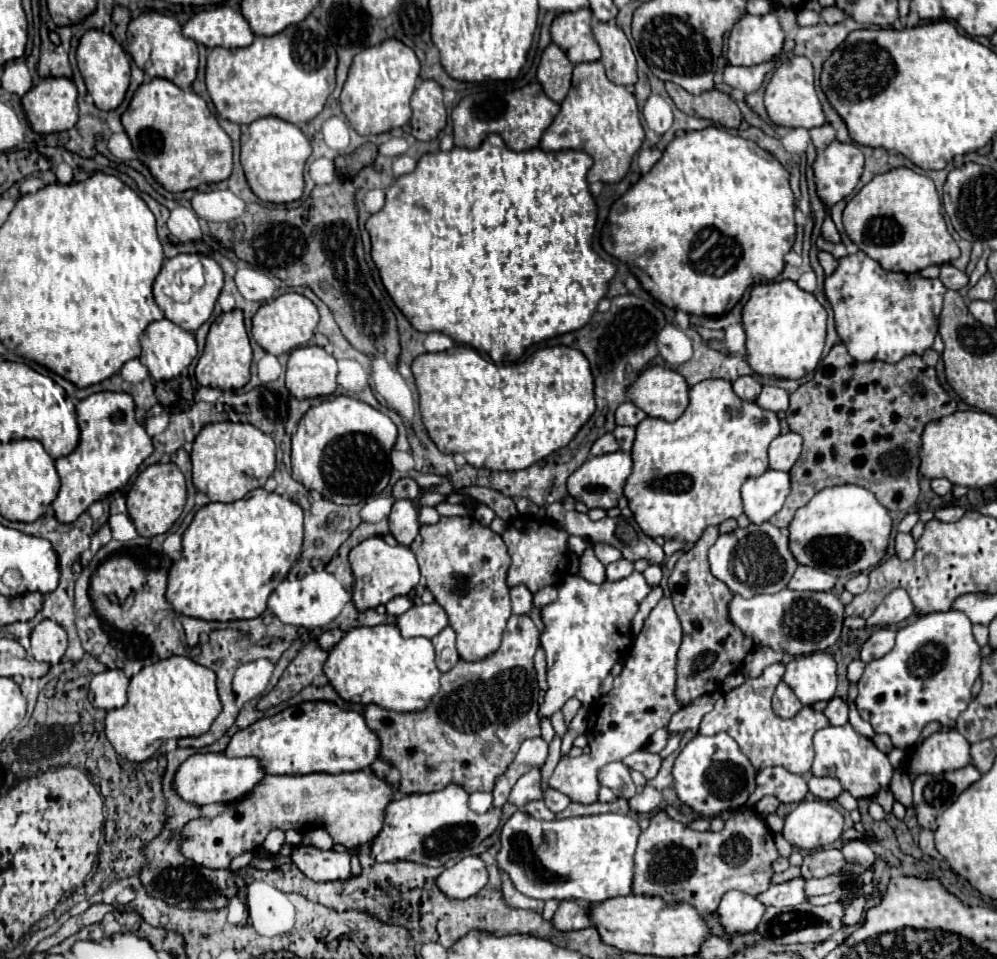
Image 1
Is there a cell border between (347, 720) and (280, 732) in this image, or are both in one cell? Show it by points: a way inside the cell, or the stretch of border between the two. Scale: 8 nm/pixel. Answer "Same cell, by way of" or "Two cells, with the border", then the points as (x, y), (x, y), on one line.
Same cell, by way of (321, 739), (314, 745)

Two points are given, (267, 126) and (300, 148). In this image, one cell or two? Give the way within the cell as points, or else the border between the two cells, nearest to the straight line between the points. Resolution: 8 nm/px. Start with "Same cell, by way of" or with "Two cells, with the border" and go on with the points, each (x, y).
Same cell, by way of (278, 138), (298, 150)

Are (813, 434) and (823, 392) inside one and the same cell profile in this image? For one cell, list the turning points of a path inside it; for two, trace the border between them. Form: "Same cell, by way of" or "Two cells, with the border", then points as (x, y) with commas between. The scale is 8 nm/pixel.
Same cell, by way of (815, 425)

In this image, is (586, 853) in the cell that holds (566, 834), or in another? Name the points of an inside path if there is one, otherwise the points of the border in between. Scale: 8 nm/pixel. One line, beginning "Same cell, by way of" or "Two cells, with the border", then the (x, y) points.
Same cell, by way of (579, 842)

